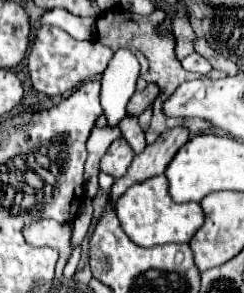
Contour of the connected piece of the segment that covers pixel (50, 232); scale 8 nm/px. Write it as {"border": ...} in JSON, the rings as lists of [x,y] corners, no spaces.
{"border":[[[39,219],[31,221],[29,225],[23,227],[25,241],[33,247],[43,247],[44,245],[56,248],[59,251],[57,269],[55,277],[63,277],[63,267],[71,255],[71,233],[73,225],[71,223],[57,223],[53,219]]]}

